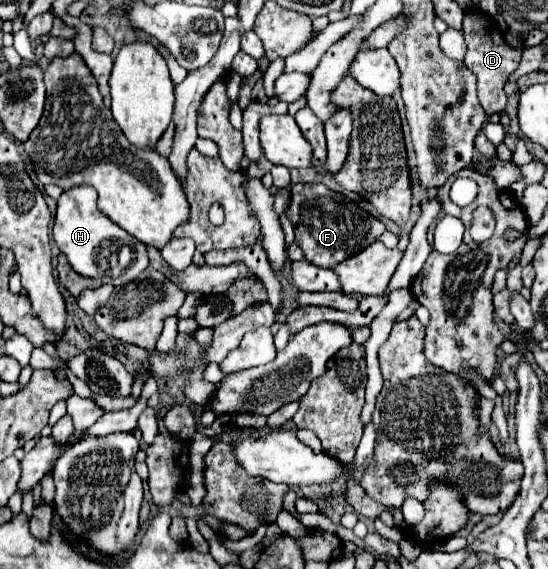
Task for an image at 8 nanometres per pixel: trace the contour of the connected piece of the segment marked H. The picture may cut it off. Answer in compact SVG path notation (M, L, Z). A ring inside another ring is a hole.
M77 185L73 189L67 189L61 193L57 201L57 215L53 225L53 239L57 247L65 253L71 267L89 279L99 279L101 283L109 285L125 285L125 281L131 281L141 273L147 265L147 247L141 245L135 237L129 237L121 227L113 225L99 209L97 209L97 191L91 185ZM121 247L129 247L133 253L131 263L125 269L119 269L119 251Z

